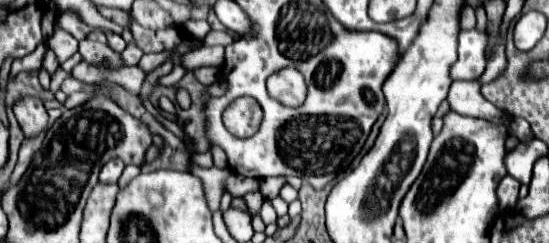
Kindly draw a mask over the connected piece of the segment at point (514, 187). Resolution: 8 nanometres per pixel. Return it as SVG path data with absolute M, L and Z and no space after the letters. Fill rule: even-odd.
M506 175L500 185L498 185L498 201L502 209L514 209L516 201L518 201L518 189L520 189L520 181L516 181L514 177Z

